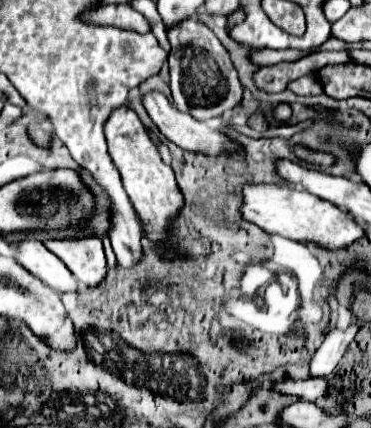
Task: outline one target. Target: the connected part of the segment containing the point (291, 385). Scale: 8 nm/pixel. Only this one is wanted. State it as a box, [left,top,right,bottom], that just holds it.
[267,379,329,401]

